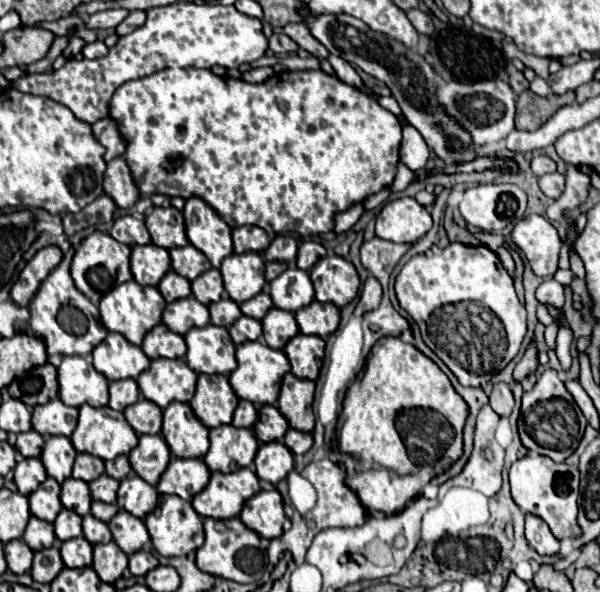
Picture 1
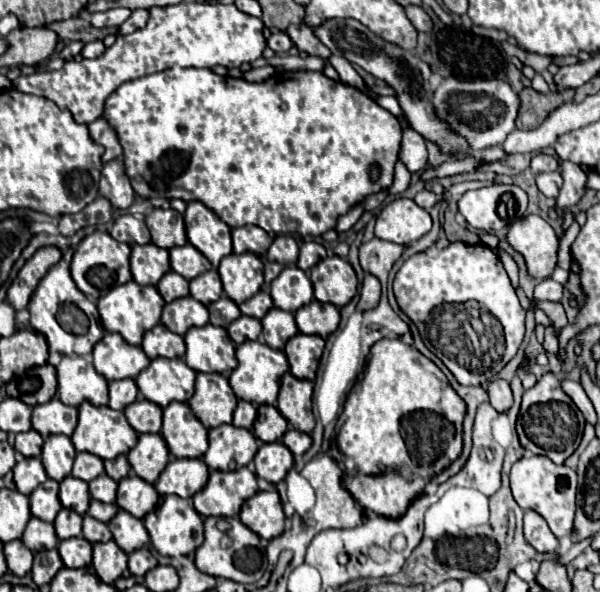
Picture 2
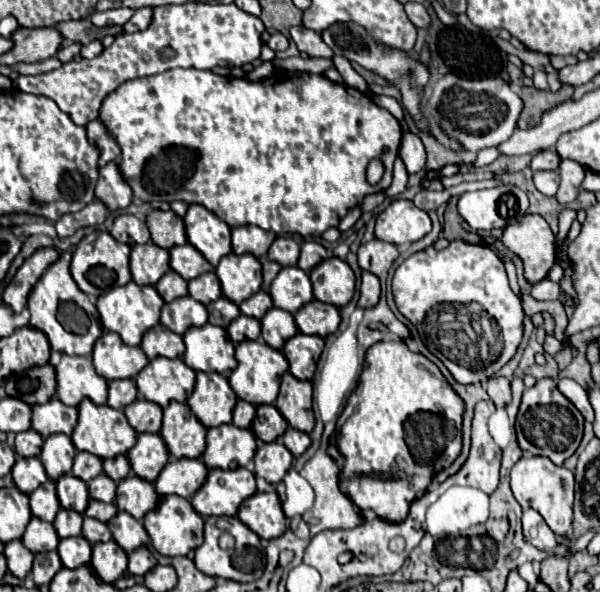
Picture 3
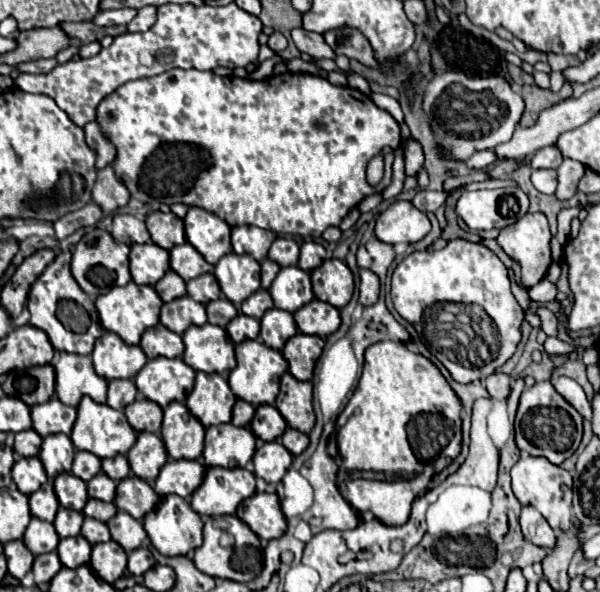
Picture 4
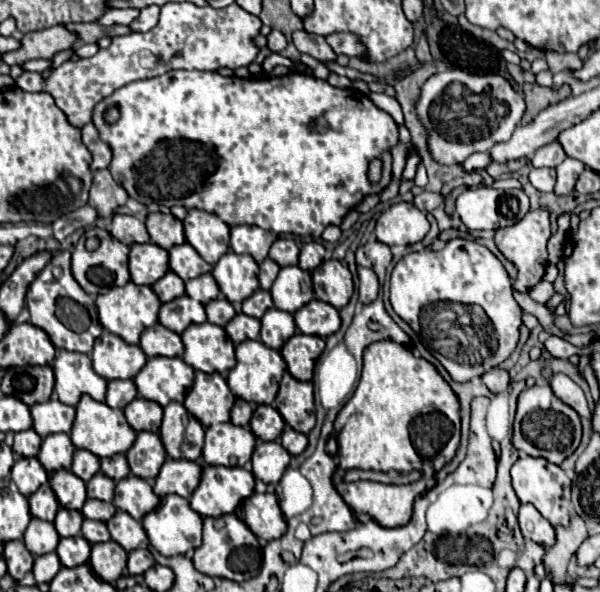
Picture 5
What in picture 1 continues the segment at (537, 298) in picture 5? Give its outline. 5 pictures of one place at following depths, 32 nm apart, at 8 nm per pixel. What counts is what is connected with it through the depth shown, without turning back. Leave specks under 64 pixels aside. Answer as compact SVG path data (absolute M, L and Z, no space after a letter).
M556 280L542 282L536 290L536 298L558 310L558 322L556 322L558 326L562 326L562 328L568 326L566 316L564 316L564 286L560 282L556 282Z

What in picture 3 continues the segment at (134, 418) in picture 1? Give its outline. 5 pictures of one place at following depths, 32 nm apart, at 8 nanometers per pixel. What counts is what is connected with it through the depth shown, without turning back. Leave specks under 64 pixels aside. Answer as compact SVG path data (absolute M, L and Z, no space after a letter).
M140 398L132 402L128 408L124 408L124 412L128 412L128 422L138 434L142 432L158 434L162 428L162 408L150 400Z

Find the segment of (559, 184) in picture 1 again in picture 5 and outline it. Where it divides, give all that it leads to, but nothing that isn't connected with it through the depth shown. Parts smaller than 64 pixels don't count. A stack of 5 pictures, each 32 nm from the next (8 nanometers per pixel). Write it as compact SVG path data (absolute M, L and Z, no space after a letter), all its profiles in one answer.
M532 168L530 182L540 192L554 192L556 186L556 170L554 168Z

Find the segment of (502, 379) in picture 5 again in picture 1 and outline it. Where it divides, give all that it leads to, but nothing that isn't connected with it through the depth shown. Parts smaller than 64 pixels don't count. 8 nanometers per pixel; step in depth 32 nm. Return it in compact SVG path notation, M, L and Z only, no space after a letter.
M496 384L490 394L490 406L500 418L508 418L514 408L514 396L508 388L508 384Z

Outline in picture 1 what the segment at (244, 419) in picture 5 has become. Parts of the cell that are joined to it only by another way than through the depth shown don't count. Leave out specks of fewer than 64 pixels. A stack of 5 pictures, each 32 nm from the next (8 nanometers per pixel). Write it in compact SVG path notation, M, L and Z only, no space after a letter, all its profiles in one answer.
M240 400L236 412L234 412L234 426L236 428L252 428L252 424L256 422L256 416L258 416L258 410L252 402L246 402L246 400Z

